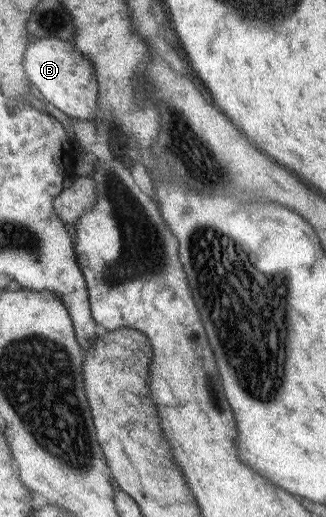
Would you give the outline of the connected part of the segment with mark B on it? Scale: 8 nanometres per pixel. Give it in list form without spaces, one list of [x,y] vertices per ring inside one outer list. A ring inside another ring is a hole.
[[[46,37],[32,42],[25,49],[21,64],[30,83],[52,107],[56,107],[64,115],[91,122],[99,115],[98,84],[94,66],[71,41]]]

